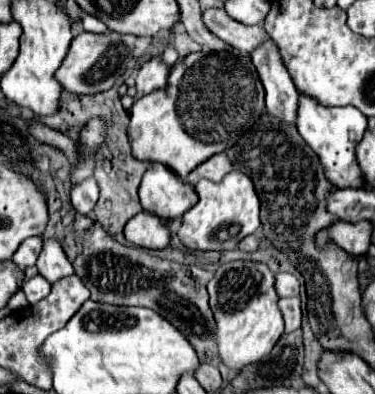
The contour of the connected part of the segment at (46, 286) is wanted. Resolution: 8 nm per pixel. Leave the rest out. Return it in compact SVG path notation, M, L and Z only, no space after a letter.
M35 276L35 278L27 280L27 282L21 286L21 290L25 292L29 304L37 304L39 300L43 300L43 298L51 292L51 284L49 284L43 276Z

